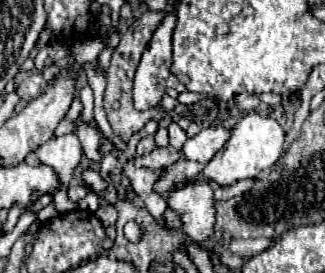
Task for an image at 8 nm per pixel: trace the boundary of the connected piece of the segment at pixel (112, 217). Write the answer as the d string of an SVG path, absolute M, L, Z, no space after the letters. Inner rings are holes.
M106 204L104 208L98 208L96 216L102 220L104 228L108 228L108 226L112 226L112 224L116 222L116 210L114 210L114 206L110 206L110 204Z

